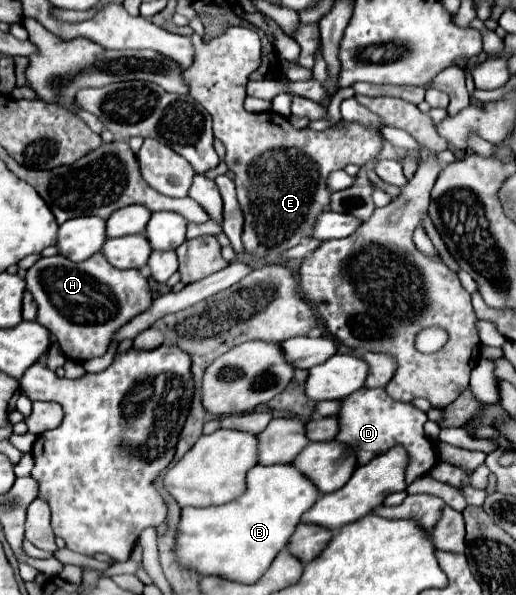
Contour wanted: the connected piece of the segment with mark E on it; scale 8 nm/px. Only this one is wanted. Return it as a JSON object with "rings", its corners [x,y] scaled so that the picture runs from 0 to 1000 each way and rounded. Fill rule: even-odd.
{"rings":[[[446,45],[434,59],[415,62],[411,69],[391,69],[372,55],[376,72],[376,103],[368,116],[357,119],[360,136],[368,139],[368,160],[411,193],[415,230],[426,234],[438,247],[438,277],[457,291],[457,321],[469,345],[477,375],[473,375],[473,415],[496,432],[535,439],[554,418],[574,415],[589,398],[609,385],[609,371],[628,348],[640,345],[643,321],[636,318],[636,294],[651,284],[667,284],[686,274],[694,281],[725,271],[740,250],[740,234],[729,220],[717,220],[694,207],[667,203],[667,213],[643,213],[632,220],[605,217],[570,217],[554,197],[539,190],[481,190],[469,176],[477,163],[477,136],[488,119],[504,113],[504,62],[484,45]]]}

